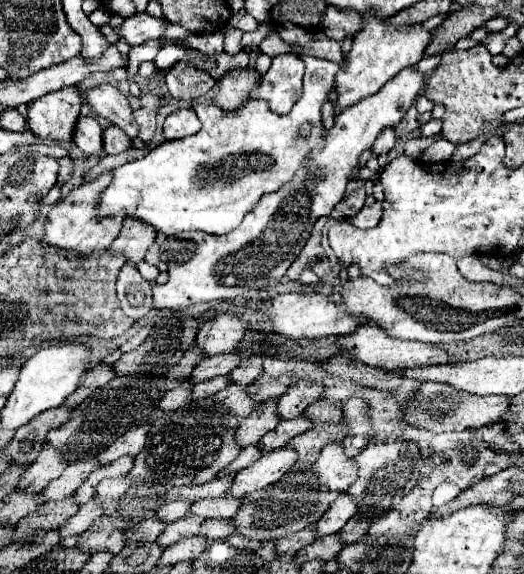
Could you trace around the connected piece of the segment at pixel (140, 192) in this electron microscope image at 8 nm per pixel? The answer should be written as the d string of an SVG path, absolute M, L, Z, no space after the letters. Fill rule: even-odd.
M300 54L300 56L302 56L304 62L306 62L304 92L302 92L300 100L294 104L292 112L288 112L286 116L278 116L276 112L270 110L270 106L268 106L266 100L250 100L250 102L248 102L246 106L242 106L240 110L236 110L236 112L228 112L228 114L222 112L222 110L220 110L218 106L214 106L214 104L194 104L192 110L194 110L194 114L200 118L200 122L202 122L202 130L200 130L198 134L190 136L190 138L178 138L178 140L164 142L164 144L156 146L148 156L144 156L144 158L140 158L140 160L134 160L134 162L130 162L130 164L124 164L124 166L116 168L116 170L114 170L114 180L112 180L112 184L104 190L104 194L100 194L98 216L108 216L108 214L124 212L126 216L134 216L134 218L138 218L140 222L146 222L146 224L154 226L158 232L168 234L168 236L178 234L178 232L182 232L182 230L202 230L202 232L208 232L208 234L218 234L218 236L222 236L222 234L232 232L236 226L240 226L244 214L246 214L248 210L252 210L252 206L258 202L258 198L260 198L262 194L270 194L270 192L280 190L284 184L288 184L288 182L294 178L294 174L298 172L298 168L306 166L306 162L308 162L308 154L310 154L312 150L322 150L322 148L324 148L324 132L326 132L326 130L324 130L324 124L322 124L322 114L320 114L320 110L322 110L324 102L330 100L330 94L336 92L336 80L334 80L334 76L342 70L342 64L336 64L336 62L330 62L330 60L324 60L324 58L304 56L304 54ZM306 124L310 126L310 134L308 134L308 136L302 136L300 130L302 130Z

